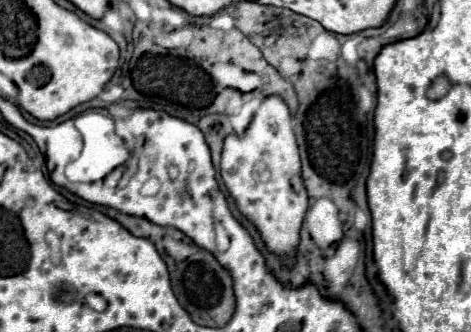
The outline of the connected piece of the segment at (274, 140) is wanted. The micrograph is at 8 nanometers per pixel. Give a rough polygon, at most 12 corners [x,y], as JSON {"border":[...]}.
{"border":[[266,96],[220,174],[290,262],[308,210],[284,98]]}

